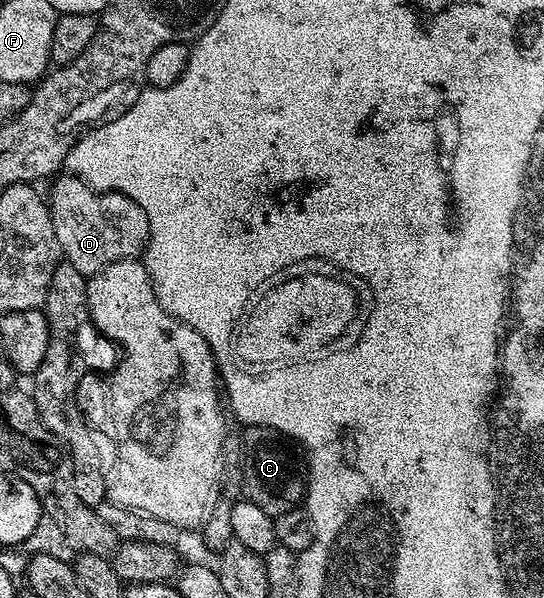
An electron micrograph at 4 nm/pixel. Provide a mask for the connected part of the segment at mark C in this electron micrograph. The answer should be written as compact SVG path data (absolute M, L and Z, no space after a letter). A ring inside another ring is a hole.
M250 426L244 428L240 443L243 498L274 517L302 506L307 490L307 460L301 444L270 427Z

